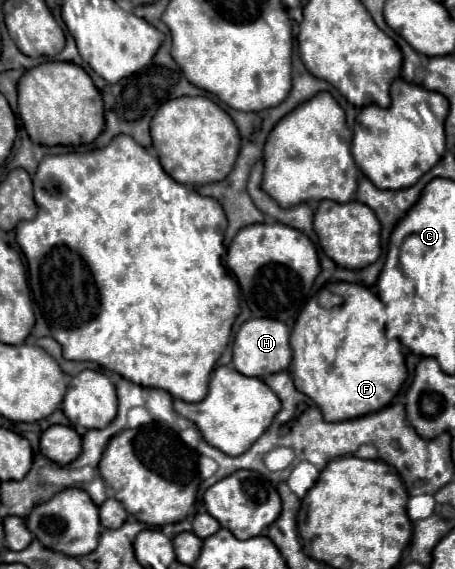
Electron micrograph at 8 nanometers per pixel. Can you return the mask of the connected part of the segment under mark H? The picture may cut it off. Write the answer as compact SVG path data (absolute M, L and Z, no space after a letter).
M257 317L241 325L233 341L233 367L239 373L263 379L267 375L289 369L289 363L291 363L291 347L289 347L289 329L285 323L277 319Z

